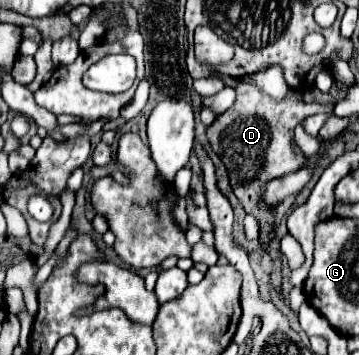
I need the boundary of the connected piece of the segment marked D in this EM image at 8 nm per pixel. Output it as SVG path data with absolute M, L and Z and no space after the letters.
M239 81L235 89L237 89L235 103L213 121L213 125L207 129L207 137L211 149L219 155L219 159L227 167L233 193L243 205L245 213L257 219L261 239L271 241L275 237L273 229L275 209L267 209L267 205L263 205L263 185L267 185L267 181L271 179L285 177L287 173L293 173L303 167L305 159L295 149L293 129L305 117L321 113L321 105L303 103L302 93L293 89L289 90L289 97L285 101L275 101L243 81Z

